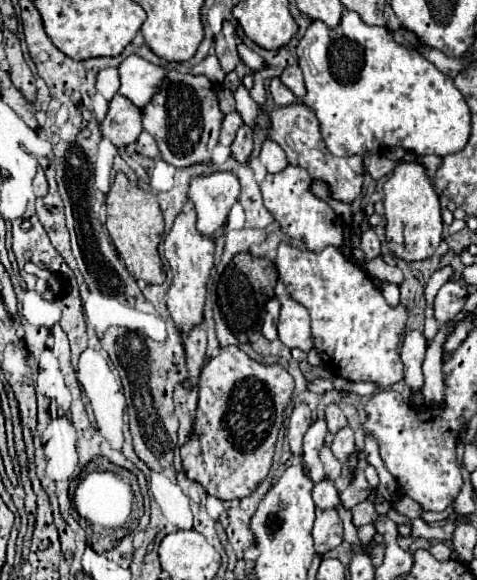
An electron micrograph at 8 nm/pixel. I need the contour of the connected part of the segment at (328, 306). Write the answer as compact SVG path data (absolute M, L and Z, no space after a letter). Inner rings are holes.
M281 243L275 263L281 281L287 285L289 297L301 303L311 315L313 345L327 371L347 381L373 381L379 387L391 387L403 379L403 363L399 359L397 347L407 321L405 305L399 303L397 307L391 307L381 295L381 289L373 283L373 277L367 277L367 273L359 265L347 261L343 253L335 247L327 247L321 253L313 253L301 251L289 243Z

